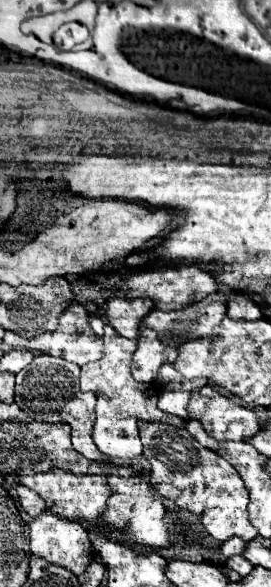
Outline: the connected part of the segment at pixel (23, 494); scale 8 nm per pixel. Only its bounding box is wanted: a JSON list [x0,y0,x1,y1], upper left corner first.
[16,485,46,517]

